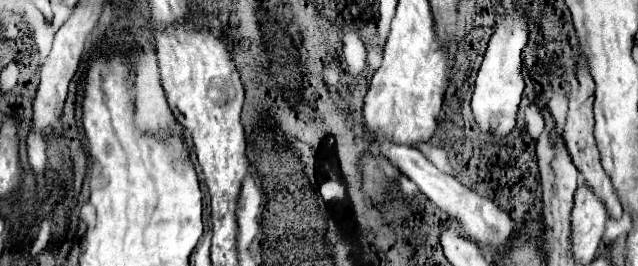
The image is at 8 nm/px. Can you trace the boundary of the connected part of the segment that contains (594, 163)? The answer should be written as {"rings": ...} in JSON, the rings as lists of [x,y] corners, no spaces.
{"rings":[[[580,101],[574,105],[574,109],[570,107],[570,113],[566,117],[566,127],[564,127],[564,141],[566,141],[566,147],[570,151],[570,157],[576,165],[576,169],[584,175],[586,183],[602,197],[608,213],[612,219],[618,219],[622,215],[622,207],[620,207],[620,201],[618,201],[618,195],[616,195],[616,189],[610,181],[610,177],[606,175],[602,163],[600,163],[600,151],[598,151],[598,145],[596,145],[596,139],[594,139],[594,115],[592,115],[592,101]]]}

